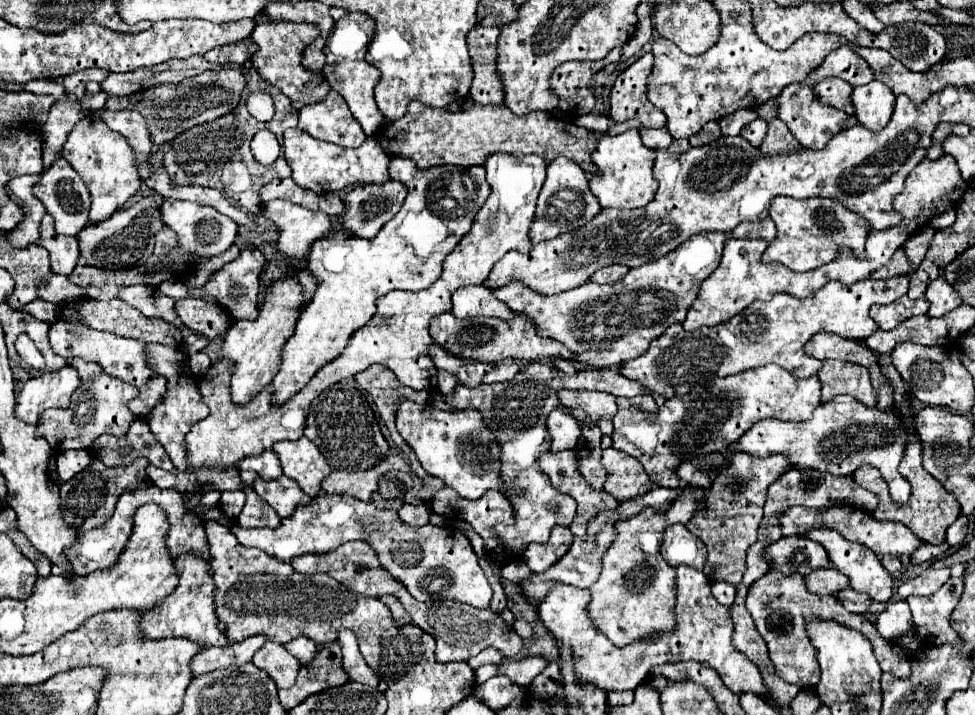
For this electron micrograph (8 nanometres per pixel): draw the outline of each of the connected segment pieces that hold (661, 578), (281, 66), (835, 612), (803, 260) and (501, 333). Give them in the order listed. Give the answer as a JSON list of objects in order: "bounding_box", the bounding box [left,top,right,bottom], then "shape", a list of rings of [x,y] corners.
[{"bounding_box":[587,485,703,647],"shape":[[[687,485],[685,493],[671,505],[669,511],[655,513],[653,509],[643,509],[633,519],[615,523],[617,535],[603,555],[603,571],[599,579],[589,587],[591,601],[587,605],[587,613],[593,625],[617,647],[629,645],[635,639],[647,639],[655,631],[673,629],[675,567],[665,563],[659,553],[659,545],[665,527],[675,523],[687,523],[697,509],[697,501],[701,499],[703,489]]]},{"bounding_box":[251,21,329,109],"shape":[[[265,21],[259,23],[251,35],[251,39],[259,45],[259,51],[251,57],[251,63],[255,71],[261,75],[261,79],[267,85],[279,87],[293,103],[295,109],[301,109],[309,103],[321,101],[325,93],[329,91],[329,83],[323,75],[309,73],[301,67],[301,55],[303,49],[319,35],[319,29],[309,23],[293,23],[293,21]]]},{"bounding_box":[747,573,911,689],"shape":[[[765,573],[761,579],[757,579],[747,593],[747,609],[755,621],[757,631],[765,639],[769,647],[769,659],[777,671],[777,675],[793,685],[799,685],[801,689],[811,689],[819,681],[819,663],[817,663],[817,649],[811,645],[811,639],[807,637],[807,621],[821,619],[821,621],[837,621],[839,625],[845,625],[849,629],[857,629],[863,637],[867,637],[873,645],[875,657],[885,673],[891,673],[899,679],[907,679],[911,675],[911,665],[905,655],[905,651],[893,641],[885,641],[875,625],[865,619],[863,615],[851,613],[843,607],[843,603],[835,595],[815,595],[807,589],[805,577],[799,573],[793,573],[789,577],[781,577],[781,573]]]},{"bounding_box":[761,195,869,271],"shape":[[[781,195],[771,203],[769,217],[777,225],[777,237],[761,257],[761,263],[765,265],[771,261],[779,261],[791,271],[811,271],[831,261],[841,245],[853,249],[859,257],[861,253],[865,253],[865,237],[869,233],[869,223],[847,211],[841,203],[833,199],[793,199]]]},{"bounding_box":[429,313,577,363],"shape":[[[441,313],[431,319],[429,333],[435,343],[443,345],[449,353],[457,357],[467,357],[467,359],[477,359],[477,361],[489,361],[497,363],[503,359],[551,359],[551,357],[561,357],[561,359],[575,359],[577,355],[571,353],[565,345],[561,345],[555,339],[545,339],[537,335],[537,327],[533,325],[533,319],[527,317],[525,313],[515,313],[513,319],[493,319],[493,317],[477,317],[477,319],[455,319],[451,313]]]}]

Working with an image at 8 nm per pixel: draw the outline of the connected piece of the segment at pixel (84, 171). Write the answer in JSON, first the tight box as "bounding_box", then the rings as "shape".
{"bounding_box":[61,117,141,223],"shape":[[[83,117],[67,135],[61,155],[71,163],[71,167],[81,175],[89,193],[91,193],[91,211],[89,223],[101,223],[109,219],[119,207],[123,207],[141,187],[141,177],[137,171],[137,155],[129,141],[109,129],[99,117]]]}

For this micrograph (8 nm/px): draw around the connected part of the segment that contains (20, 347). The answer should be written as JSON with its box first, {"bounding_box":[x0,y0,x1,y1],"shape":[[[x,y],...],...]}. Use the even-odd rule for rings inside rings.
{"bounding_box":[15,333,45,369],"shape":[[[25,333],[17,337],[17,341],[15,341],[15,349],[17,349],[19,357],[21,357],[29,367],[33,367],[33,369],[41,369],[41,367],[45,367],[45,359],[41,357],[39,349],[35,347],[35,343],[33,343]]]}

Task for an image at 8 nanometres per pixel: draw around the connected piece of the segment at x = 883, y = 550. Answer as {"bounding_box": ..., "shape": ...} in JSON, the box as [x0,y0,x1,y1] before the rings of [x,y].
{"bounding_box":[781,505,921,557],"shape":[[[833,505],[833,507],[827,507],[827,509],[793,507],[781,517],[783,535],[799,535],[807,527],[831,527],[831,529],[839,531],[845,539],[857,541],[857,543],[869,547],[877,557],[883,557],[883,555],[913,555],[917,551],[917,547],[921,545],[921,541],[905,525],[893,523],[893,521],[887,521],[887,523],[875,521],[871,513],[867,513],[859,507],[853,507],[853,505]]]}

